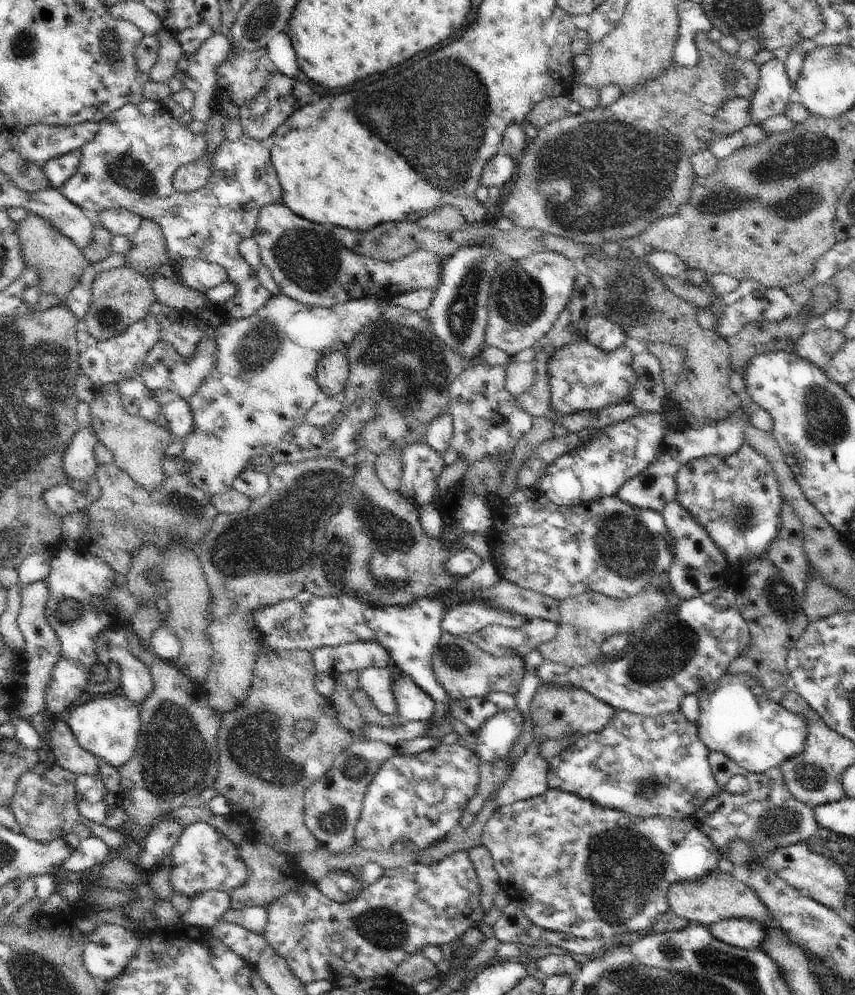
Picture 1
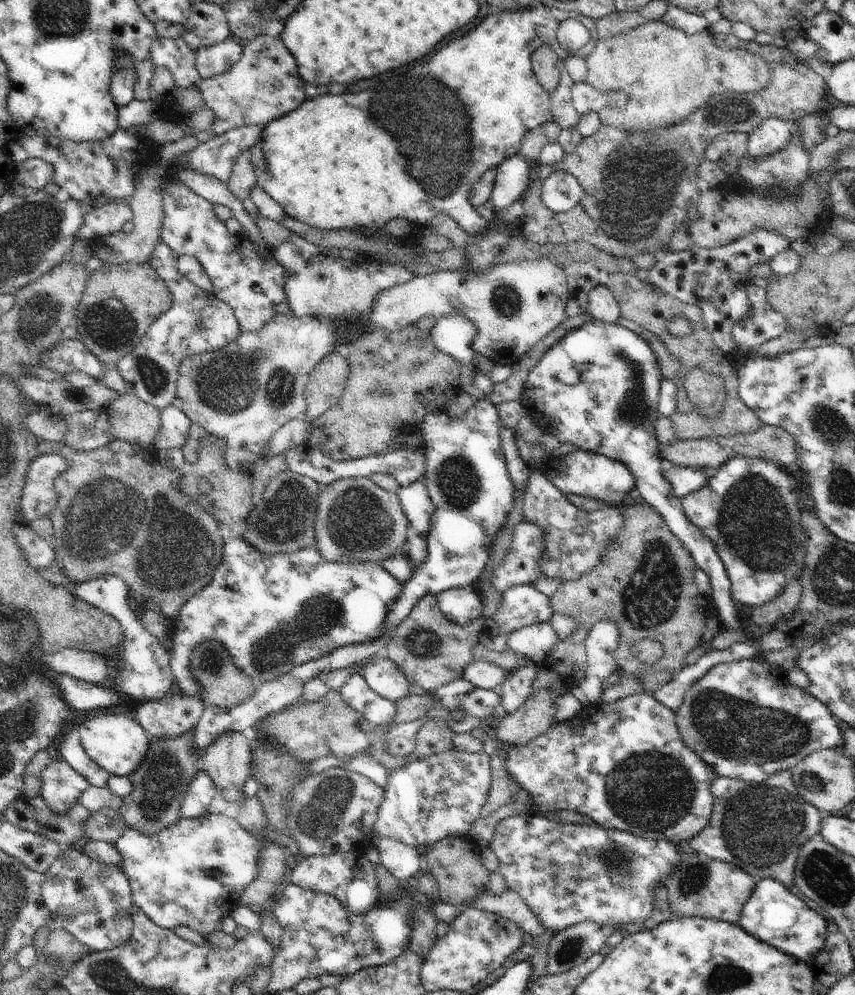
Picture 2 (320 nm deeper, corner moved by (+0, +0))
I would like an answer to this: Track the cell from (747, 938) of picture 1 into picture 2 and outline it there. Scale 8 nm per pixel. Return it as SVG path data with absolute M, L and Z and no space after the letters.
M766 877L757 882L737 922L749 935L771 944L807 965L825 947L828 923L779 880Z

